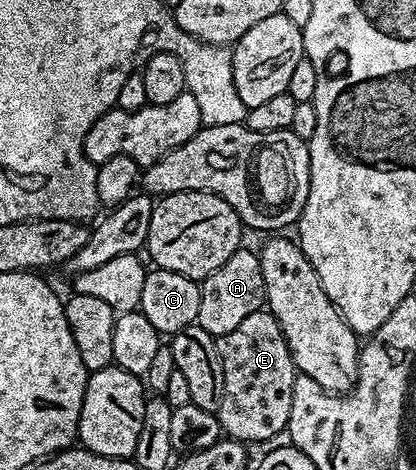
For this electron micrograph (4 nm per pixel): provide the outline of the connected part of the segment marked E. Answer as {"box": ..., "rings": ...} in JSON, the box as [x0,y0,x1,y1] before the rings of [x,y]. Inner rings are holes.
{"box":[215,311,297,445],"rings":[[[254,311],[232,332],[218,336],[215,344],[225,373],[225,397],[221,397],[221,409],[217,412],[223,435],[244,445],[254,445],[286,431],[297,372],[289,345],[271,312]]]}

